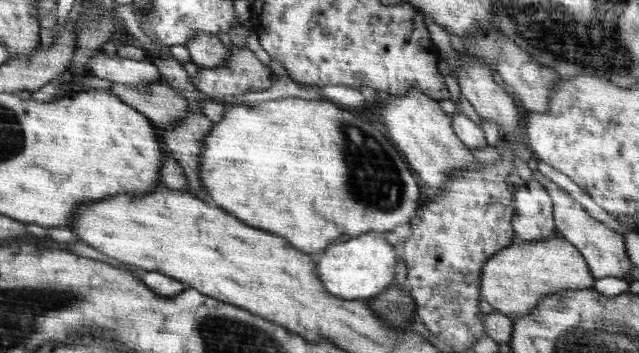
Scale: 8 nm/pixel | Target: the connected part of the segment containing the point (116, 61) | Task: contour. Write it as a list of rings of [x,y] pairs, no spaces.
[[[103,50],[90,57],[89,72],[112,83],[129,86],[163,81],[156,65],[148,59],[137,61],[117,54],[110,57]]]

